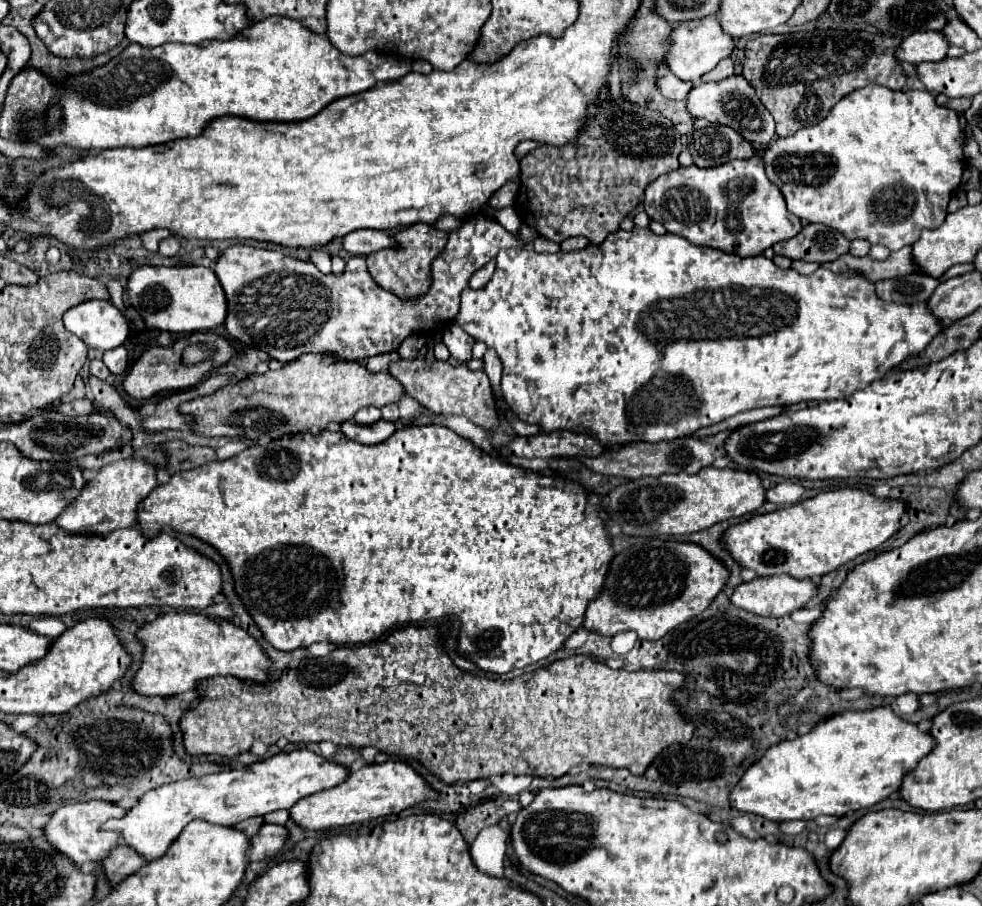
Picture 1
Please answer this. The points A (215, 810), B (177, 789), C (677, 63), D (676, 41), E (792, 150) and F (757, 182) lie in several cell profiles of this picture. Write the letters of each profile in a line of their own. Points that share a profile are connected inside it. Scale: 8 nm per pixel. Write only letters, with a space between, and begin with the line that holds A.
A B
C D
E
F

